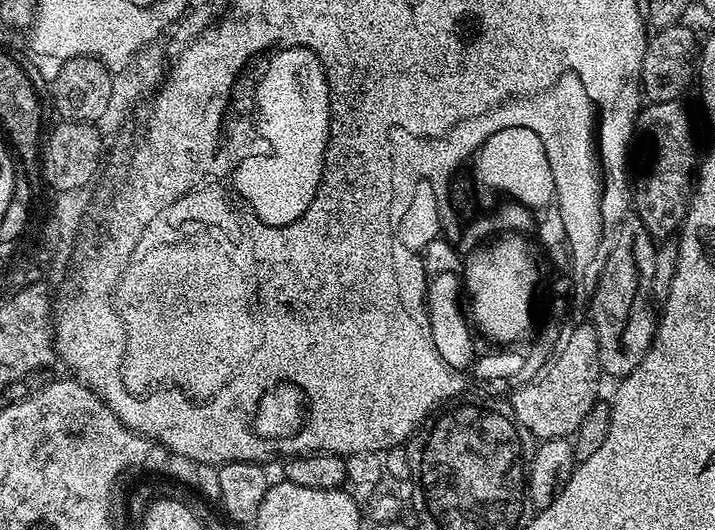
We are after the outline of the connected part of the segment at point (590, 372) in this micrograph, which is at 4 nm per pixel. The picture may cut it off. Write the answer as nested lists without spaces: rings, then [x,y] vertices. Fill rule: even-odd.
[[[584,322],[569,336],[567,333],[554,359],[536,379],[521,383],[515,389],[517,392],[512,396],[511,415],[525,433],[533,432],[537,441],[571,437],[578,430],[578,426],[582,426],[582,418],[586,418],[586,414],[590,414],[590,410],[597,404],[596,391],[600,388],[600,380],[602,381],[602,373],[596,329],[591,323]]]

